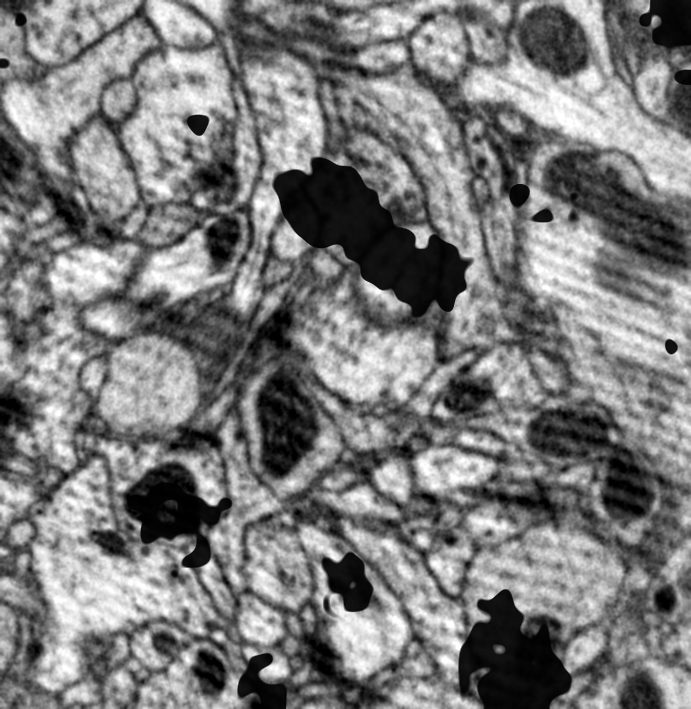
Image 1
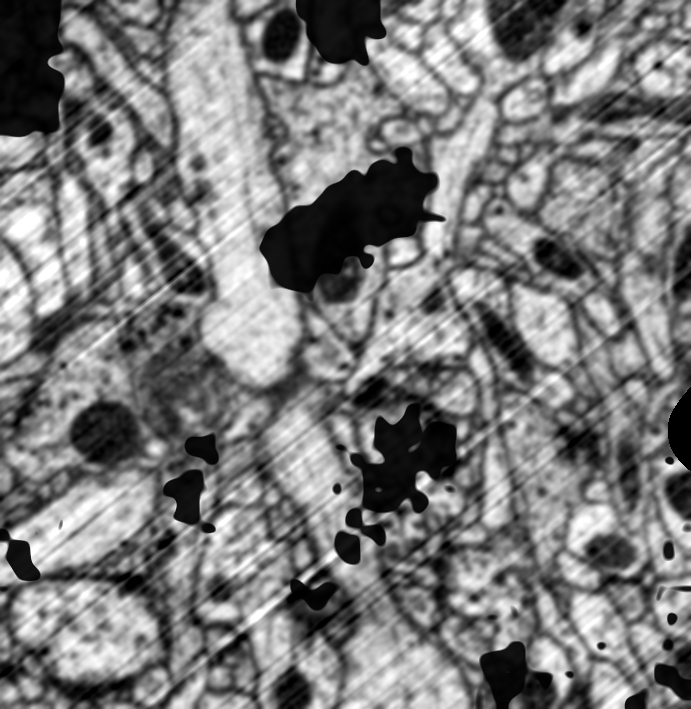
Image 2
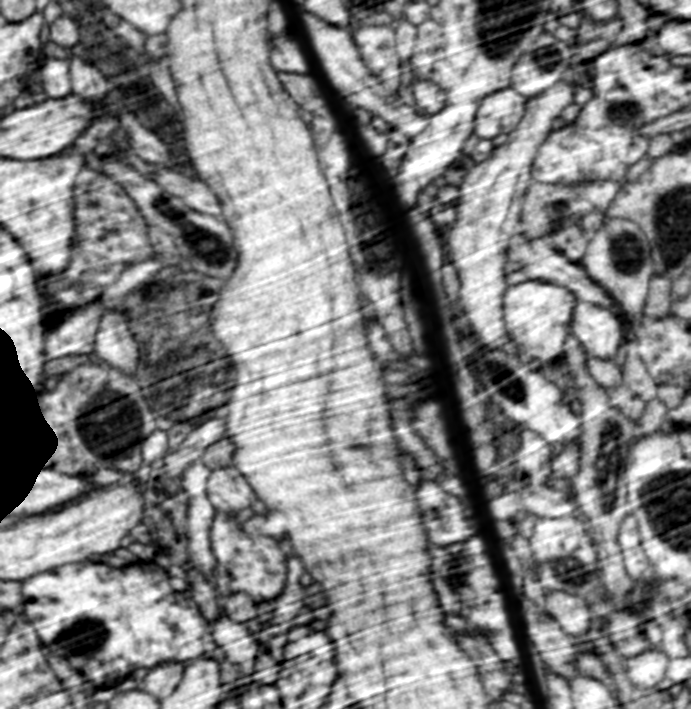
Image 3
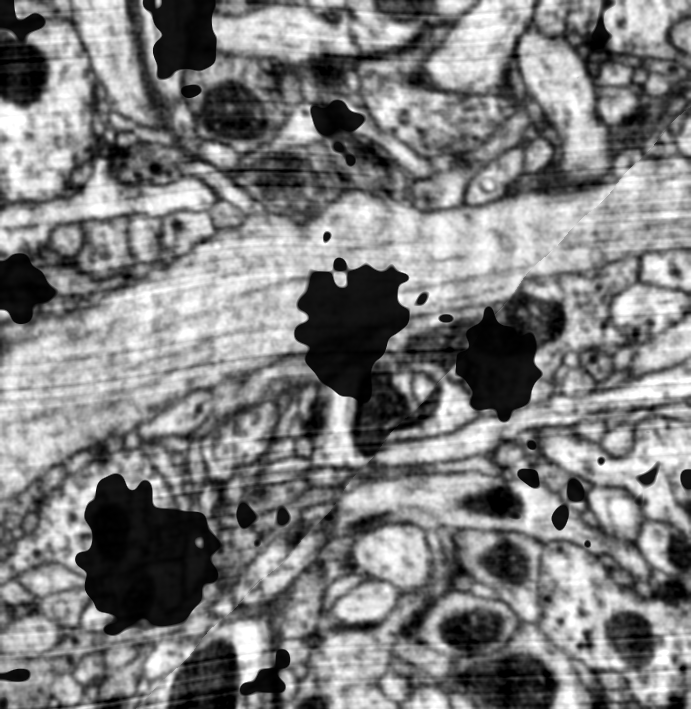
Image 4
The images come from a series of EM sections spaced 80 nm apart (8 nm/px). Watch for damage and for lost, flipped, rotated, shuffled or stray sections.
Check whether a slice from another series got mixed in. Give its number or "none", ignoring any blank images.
1

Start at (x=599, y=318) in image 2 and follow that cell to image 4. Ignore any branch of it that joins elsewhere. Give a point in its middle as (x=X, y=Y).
(x=363, y=608)

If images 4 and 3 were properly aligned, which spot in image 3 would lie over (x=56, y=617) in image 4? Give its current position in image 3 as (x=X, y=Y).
(x=573, y=668)

